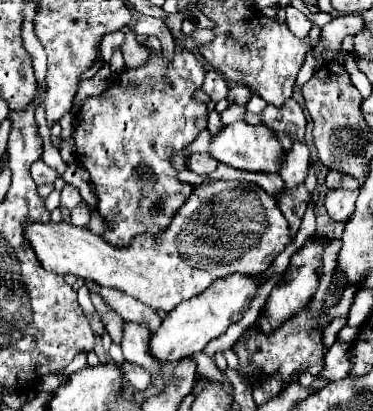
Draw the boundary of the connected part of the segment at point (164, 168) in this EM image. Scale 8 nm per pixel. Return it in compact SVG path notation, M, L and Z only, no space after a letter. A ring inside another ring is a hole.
M137 35L135 39L139 45L149 49L147 61L137 69L125 69L121 75L112 75L119 76L119 79L112 81L115 83L110 83L101 95L85 99L77 113L77 125L73 133L77 161L91 173L91 183L95 185L95 193L99 197L97 211L109 225L109 229L103 233L103 239L111 245L129 245L135 235L159 233L171 223L173 215L185 203L193 187L175 179L177 171L173 169L169 159L175 151L187 147L199 135L199 131L207 129L209 115L207 105L195 101L193 97L193 93L199 91L203 85L203 63L193 53L187 53L181 45L175 47L175 55L171 59L165 59L161 53L153 51L147 45L147 39L143 39L143 35ZM161 201L163 211L159 215L153 215L155 207Z

